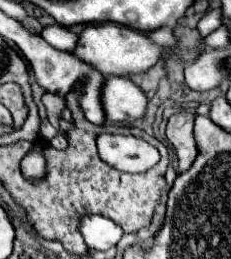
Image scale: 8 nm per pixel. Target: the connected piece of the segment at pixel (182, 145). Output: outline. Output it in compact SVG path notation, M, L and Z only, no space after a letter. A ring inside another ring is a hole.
M177 113L169 119L167 123L167 139L173 141L173 147L177 151L177 159L179 159L179 171L185 171L187 167L191 167L189 163L193 163L193 159L197 157L197 145L195 145L195 137L193 137L193 113Z

